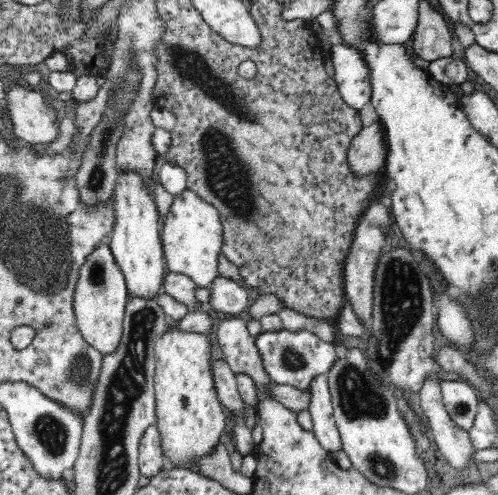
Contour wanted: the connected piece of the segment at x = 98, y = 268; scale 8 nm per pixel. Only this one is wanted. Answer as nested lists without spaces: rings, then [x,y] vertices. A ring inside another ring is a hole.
[[[105,241],[88,256],[80,269],[73,302],[77,327],[84,340],[103,355],[114,354],[120,346],[128,292],[125,274],[116,264],[114,255]]]

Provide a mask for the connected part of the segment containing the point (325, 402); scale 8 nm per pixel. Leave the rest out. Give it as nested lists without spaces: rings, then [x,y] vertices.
[[[318,377],[312,383],[313,401],[309,410],[313,420],[313,432],[325,450],[331,454],[344,452],[343,440],[334,416],[334,407],[326,377]]]

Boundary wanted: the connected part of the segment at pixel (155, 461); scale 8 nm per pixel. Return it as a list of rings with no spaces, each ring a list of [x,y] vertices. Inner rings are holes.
[[[157,423],[150,425],[142,435],[140,443],[140,470],[144,476],[152,478],[162,470],[164,446]]]

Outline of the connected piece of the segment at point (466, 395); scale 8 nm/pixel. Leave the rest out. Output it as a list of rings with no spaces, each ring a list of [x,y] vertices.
[[[466,380],[439,382],[446,410],[464,430],[470,430],[476,416],[480,394]]]

